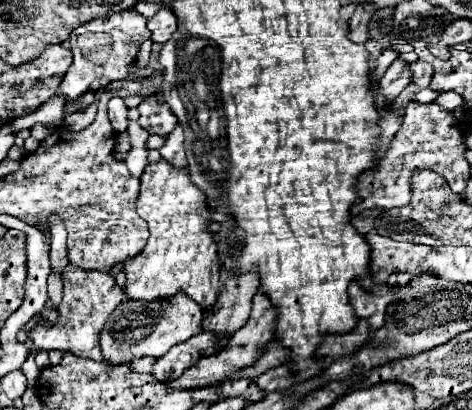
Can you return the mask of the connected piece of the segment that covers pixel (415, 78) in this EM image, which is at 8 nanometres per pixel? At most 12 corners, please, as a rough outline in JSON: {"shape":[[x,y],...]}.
{"shape":[[427,62],[407,64],[411,84],[427,88],[433,76],[433,68]]}

